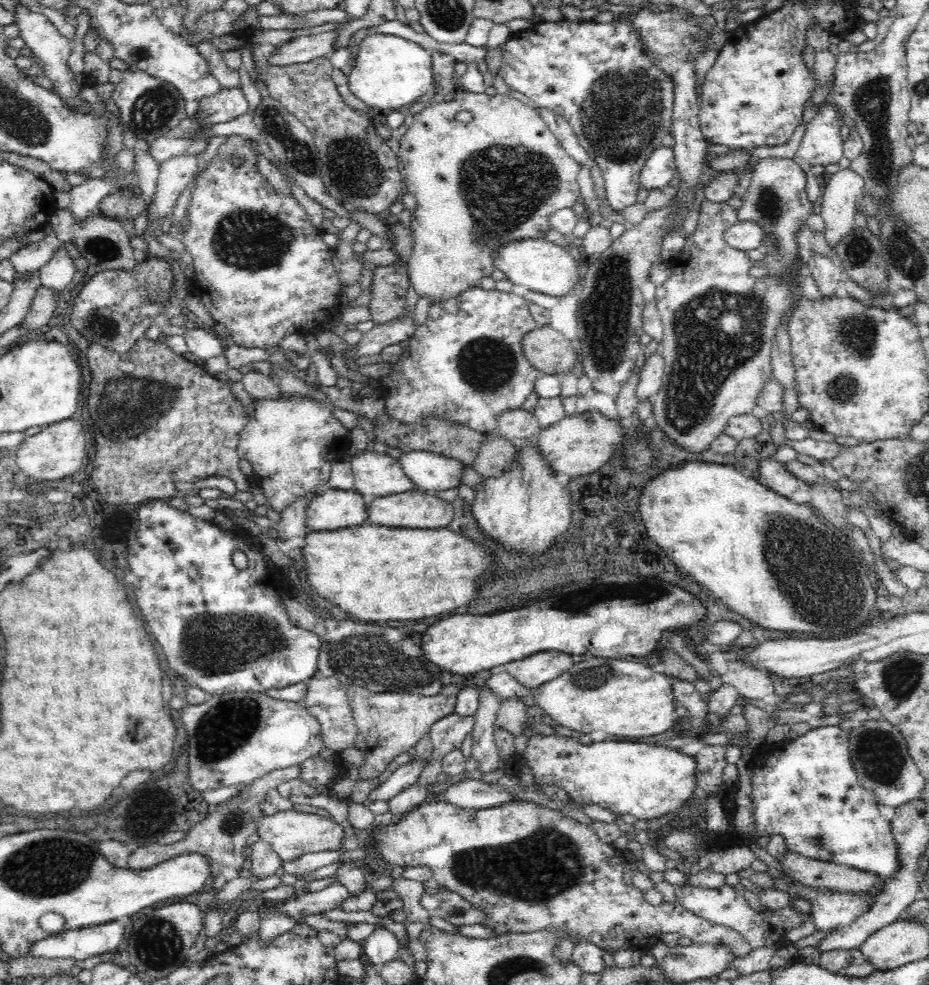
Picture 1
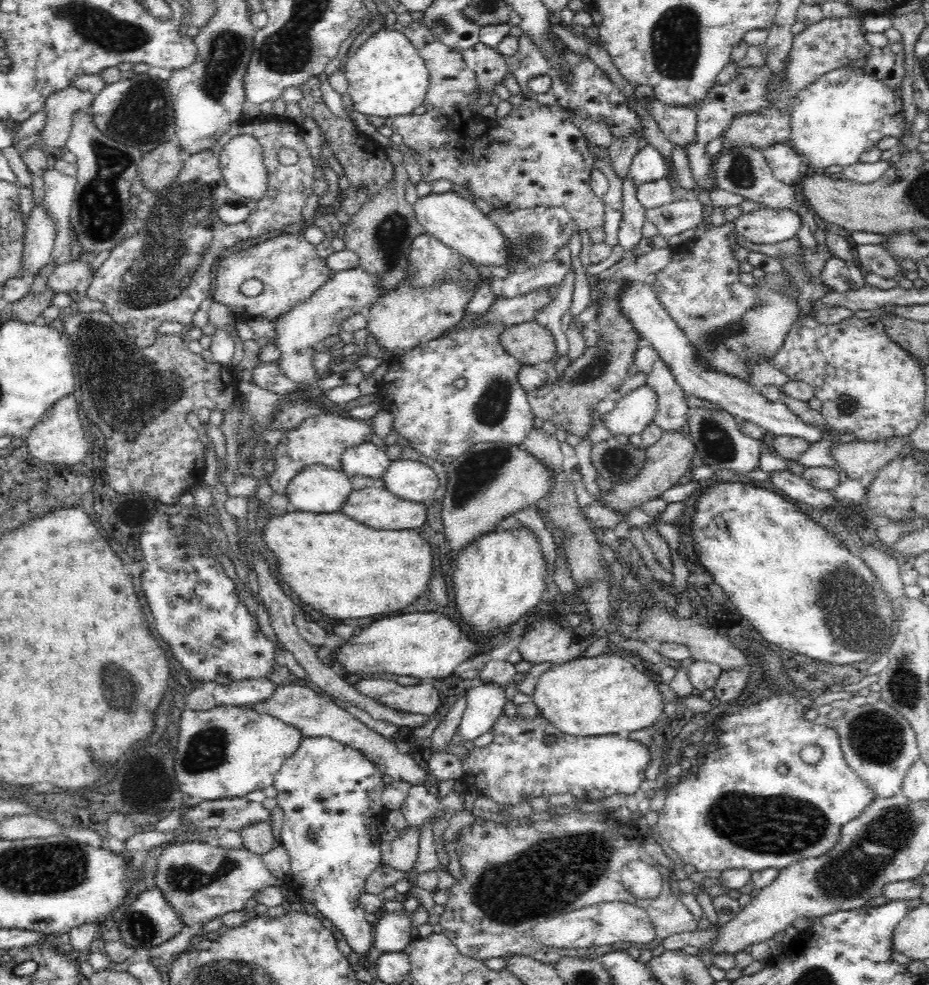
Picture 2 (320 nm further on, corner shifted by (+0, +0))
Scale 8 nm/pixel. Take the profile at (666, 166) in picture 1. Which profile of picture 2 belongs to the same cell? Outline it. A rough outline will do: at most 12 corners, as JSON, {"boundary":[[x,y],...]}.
{"boundary":[[649,143],[630,163],[629,177],[638,185],[667,174],[664,157]]}

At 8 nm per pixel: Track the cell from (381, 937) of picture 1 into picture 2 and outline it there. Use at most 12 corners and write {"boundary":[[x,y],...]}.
{"boundary":[[382,912],[373,926],[380,952],[403,951],[411,944],[412,918]]}

